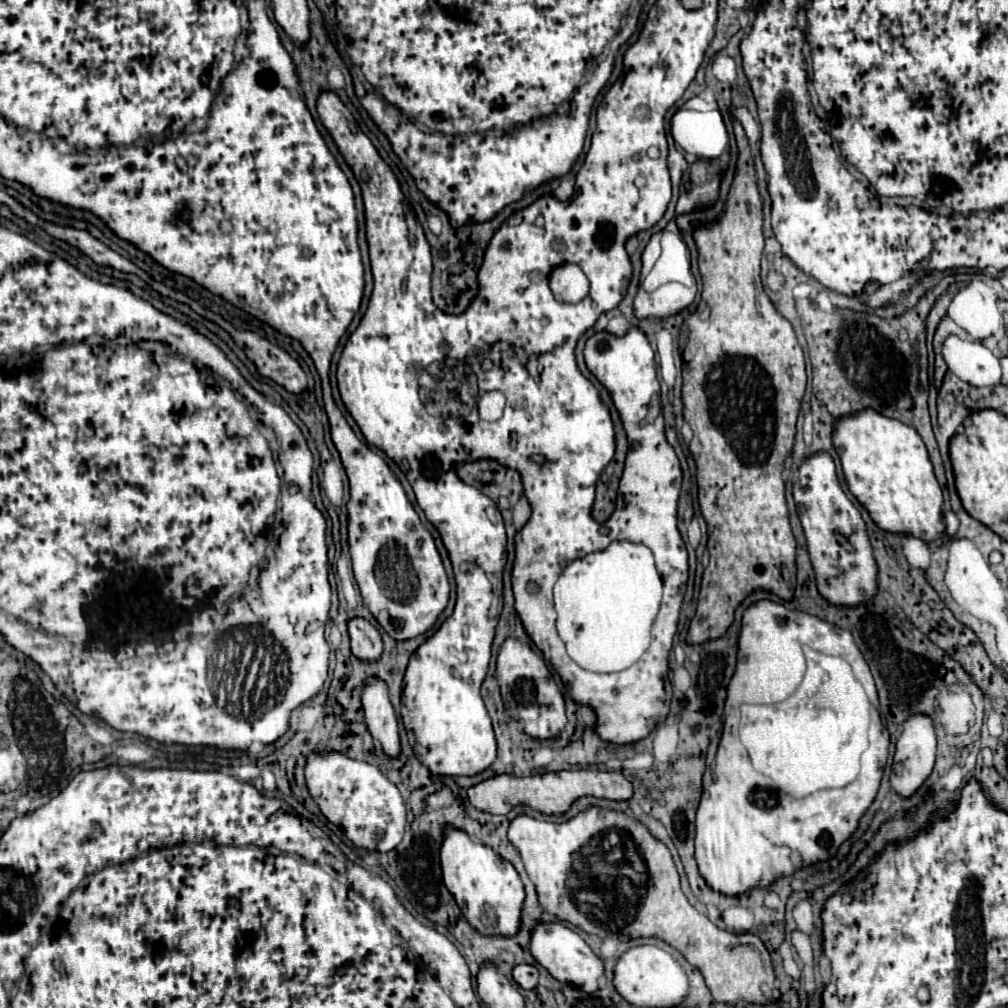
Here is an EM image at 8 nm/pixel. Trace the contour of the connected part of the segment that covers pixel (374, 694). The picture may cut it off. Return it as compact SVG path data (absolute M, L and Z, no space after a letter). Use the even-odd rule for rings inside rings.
M370 678L364 686L362 706L366 714L366 726L372 738L382 744L382 750L390 758L400 756L400 738L398 738L398 720L388 698L388 688L382 680Z

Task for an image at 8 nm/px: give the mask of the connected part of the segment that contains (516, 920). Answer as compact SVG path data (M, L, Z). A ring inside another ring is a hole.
M448 828L440 850L444 884L470 926L482 936L516 936L526 900L524 884L512 864L504 862L484 844L474 844L466 832Z

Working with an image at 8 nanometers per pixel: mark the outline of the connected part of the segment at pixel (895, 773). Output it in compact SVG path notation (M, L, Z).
M912 716L908 724L904 724L904 732L896 742L896 754L894 754L894 766L890 774L890 786L896 794L902 798L910 798L916 794L916 790L924 784L924 780L930 776L934 768L934 756L936 756L936 734L932 720L928 716Z

